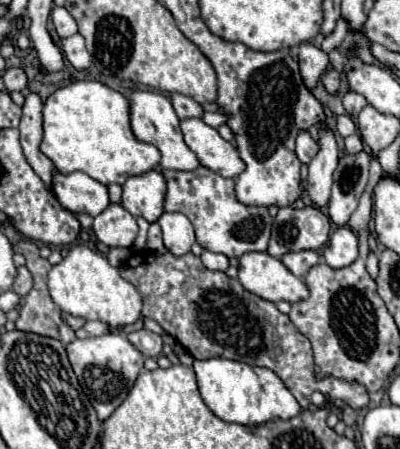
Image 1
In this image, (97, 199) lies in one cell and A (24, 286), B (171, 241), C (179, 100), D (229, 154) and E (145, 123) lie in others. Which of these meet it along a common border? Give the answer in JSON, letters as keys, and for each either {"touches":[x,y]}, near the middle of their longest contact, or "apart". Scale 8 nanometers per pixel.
{"A":"apart","B":"apart","C":"apart","D":"apart","E":"apart"}

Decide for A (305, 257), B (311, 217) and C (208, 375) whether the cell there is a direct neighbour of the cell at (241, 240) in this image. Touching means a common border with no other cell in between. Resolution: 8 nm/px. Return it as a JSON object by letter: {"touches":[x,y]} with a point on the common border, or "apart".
{"A":"apart","B":{"touches":[270,234]},"C":"apart"}

